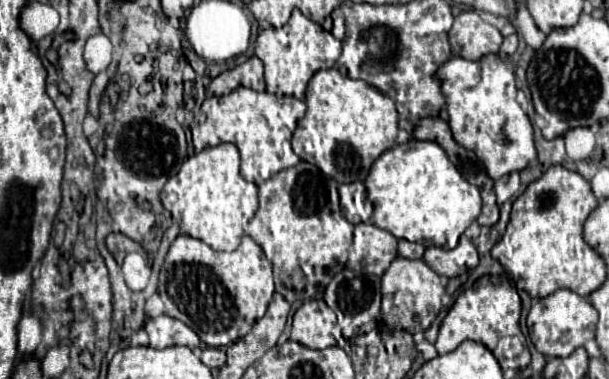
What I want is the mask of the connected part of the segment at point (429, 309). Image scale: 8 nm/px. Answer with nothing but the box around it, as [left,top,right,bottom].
[382,256,444,334]

